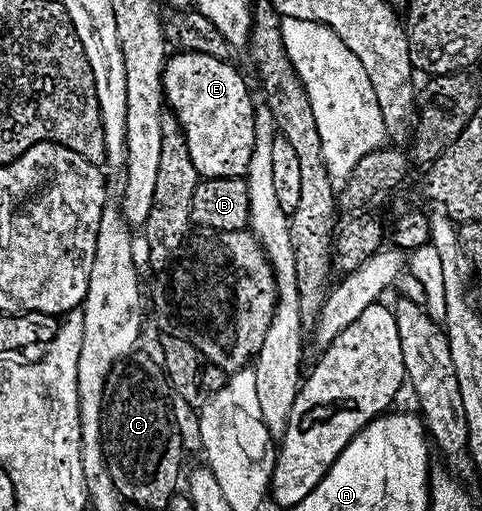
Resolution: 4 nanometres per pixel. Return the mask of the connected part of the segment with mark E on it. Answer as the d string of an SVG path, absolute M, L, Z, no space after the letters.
M181 49L175 52L167 58L166 67L162 70L162 94L165 106L174 112L184 129L192 165L196 165L199 176L207 179L245 176L254 144L255 100L250 99L250 91L241 73L233 67L233 62L215 55Z

